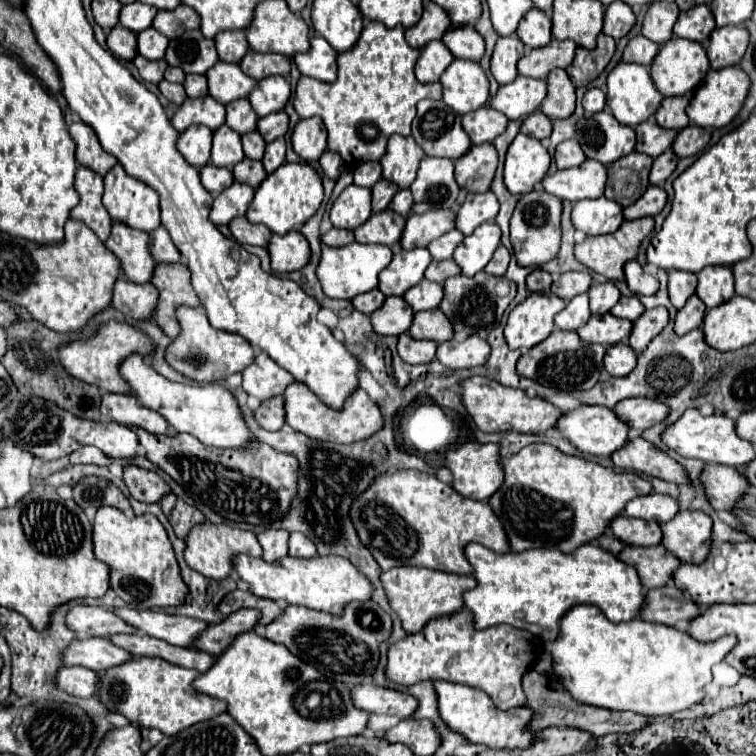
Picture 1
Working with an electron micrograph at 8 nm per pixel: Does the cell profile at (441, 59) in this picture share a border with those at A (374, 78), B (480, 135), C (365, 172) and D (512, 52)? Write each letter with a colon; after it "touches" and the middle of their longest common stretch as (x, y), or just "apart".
A: touches (416, 77)
B: apart
C: apart
D: apart

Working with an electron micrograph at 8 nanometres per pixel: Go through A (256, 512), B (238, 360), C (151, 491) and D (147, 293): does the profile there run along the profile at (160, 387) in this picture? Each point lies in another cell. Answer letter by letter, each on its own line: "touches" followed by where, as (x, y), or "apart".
A: touches (207, 444)
B: touches (209, 382)
C: apart
D: apart

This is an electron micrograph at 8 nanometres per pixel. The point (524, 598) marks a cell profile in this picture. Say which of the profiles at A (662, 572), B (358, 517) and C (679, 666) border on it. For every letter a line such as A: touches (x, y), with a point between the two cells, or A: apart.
A: touches (634, 568)
B: touches (484, 546)
C: touches (588, 604)

